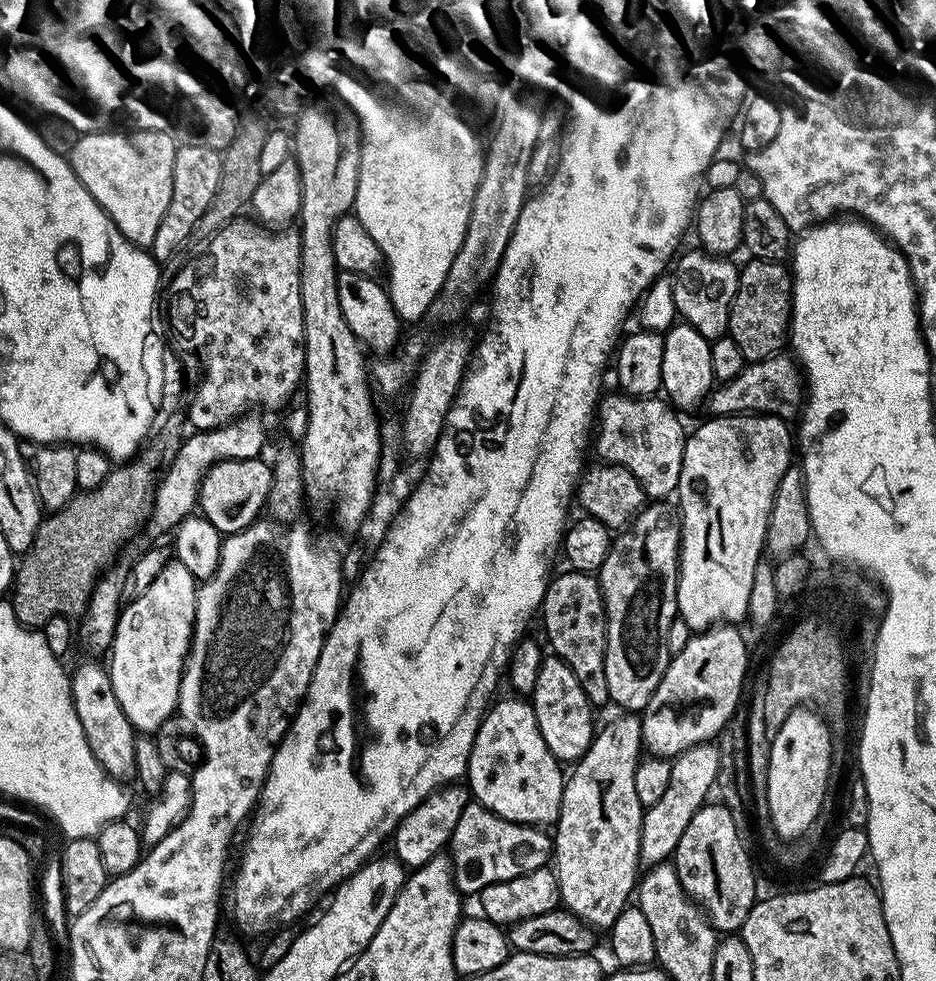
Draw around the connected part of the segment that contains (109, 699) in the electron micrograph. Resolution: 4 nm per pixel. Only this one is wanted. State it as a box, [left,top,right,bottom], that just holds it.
[70,660,137,782]

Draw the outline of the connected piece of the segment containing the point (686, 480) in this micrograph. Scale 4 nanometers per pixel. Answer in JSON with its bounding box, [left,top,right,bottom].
[675,414,794,633]

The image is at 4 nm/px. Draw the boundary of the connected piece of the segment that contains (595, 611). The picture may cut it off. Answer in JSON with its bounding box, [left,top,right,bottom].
[538,570,608,706]

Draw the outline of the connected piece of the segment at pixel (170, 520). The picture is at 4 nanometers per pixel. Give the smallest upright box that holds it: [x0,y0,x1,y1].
[147,414,264,536]

